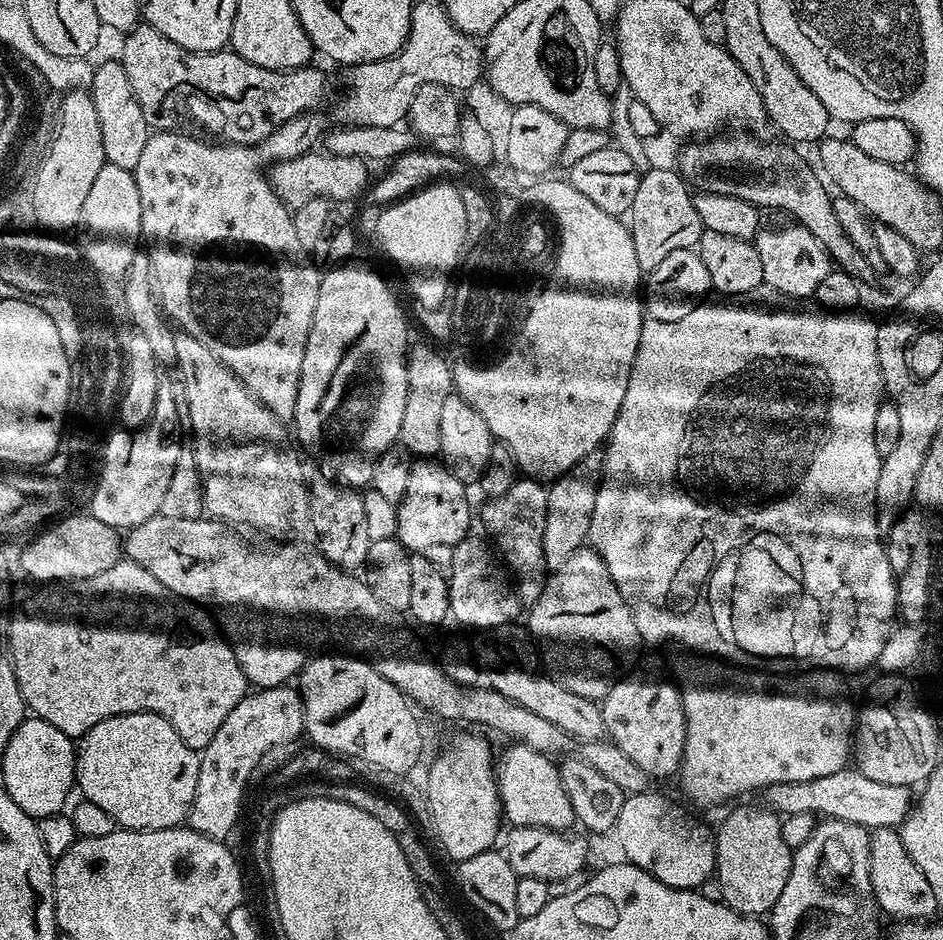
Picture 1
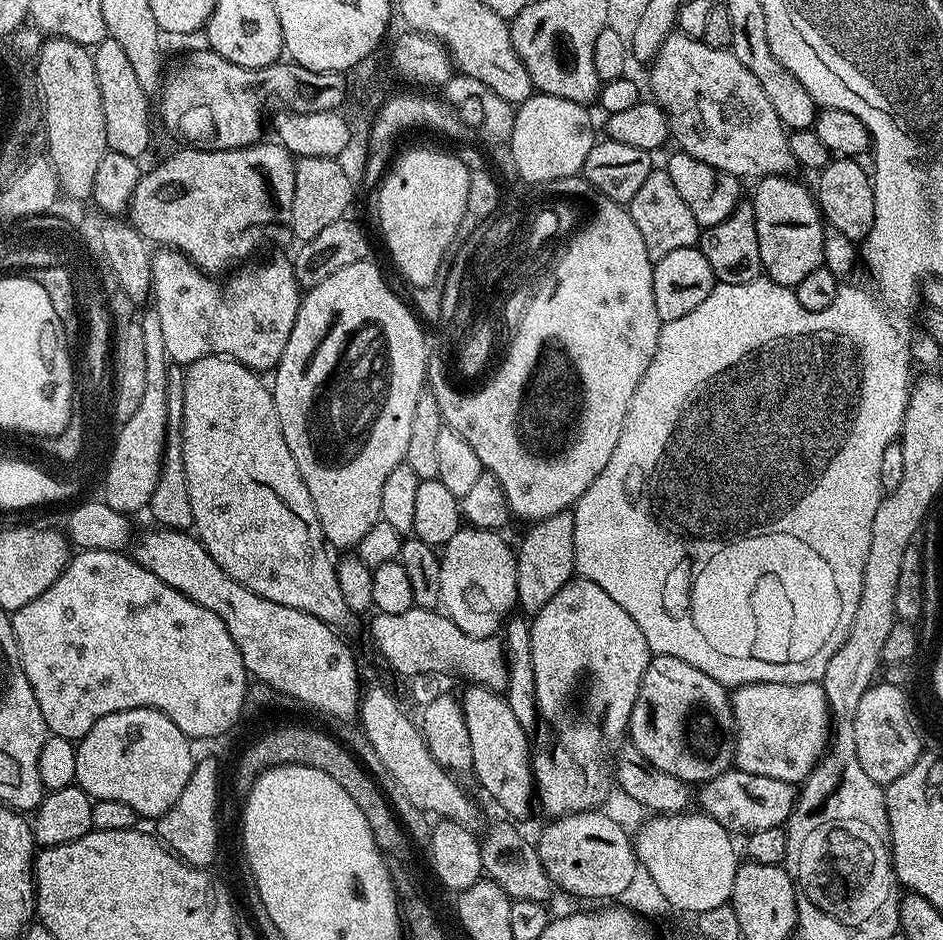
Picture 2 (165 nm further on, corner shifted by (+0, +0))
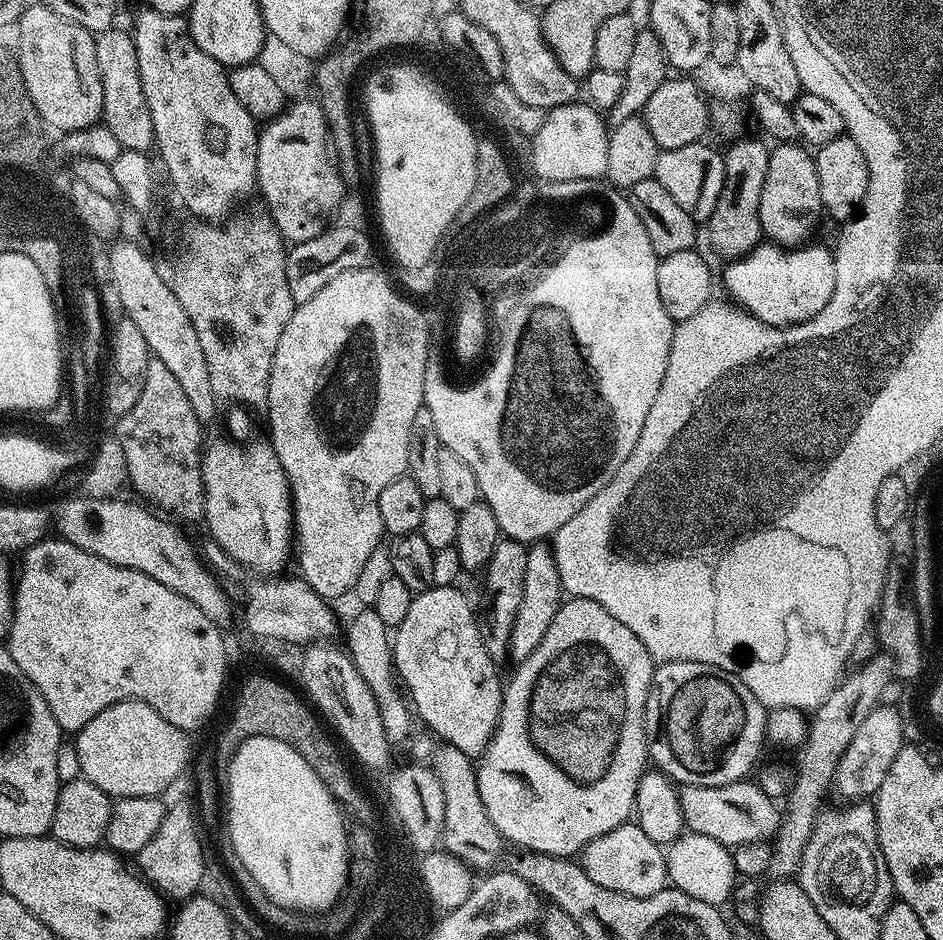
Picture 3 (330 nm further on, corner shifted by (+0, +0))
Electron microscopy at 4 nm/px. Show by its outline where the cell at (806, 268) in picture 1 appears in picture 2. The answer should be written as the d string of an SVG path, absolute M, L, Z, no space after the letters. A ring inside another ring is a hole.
M788 174L761 176L755 181L756 193L750 197L754 210L754 223L758 230L760 267L767 279L792 290L813 270L824 262L825 221L820 205L804 184L799 184Z

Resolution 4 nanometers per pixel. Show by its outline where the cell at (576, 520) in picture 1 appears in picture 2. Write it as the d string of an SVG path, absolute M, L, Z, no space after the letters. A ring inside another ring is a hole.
M559 512L545 520L537 520L524 536L516 555L517 601L529 614L535 614L573 579L576 572L574 554L574 518L572 512Z

